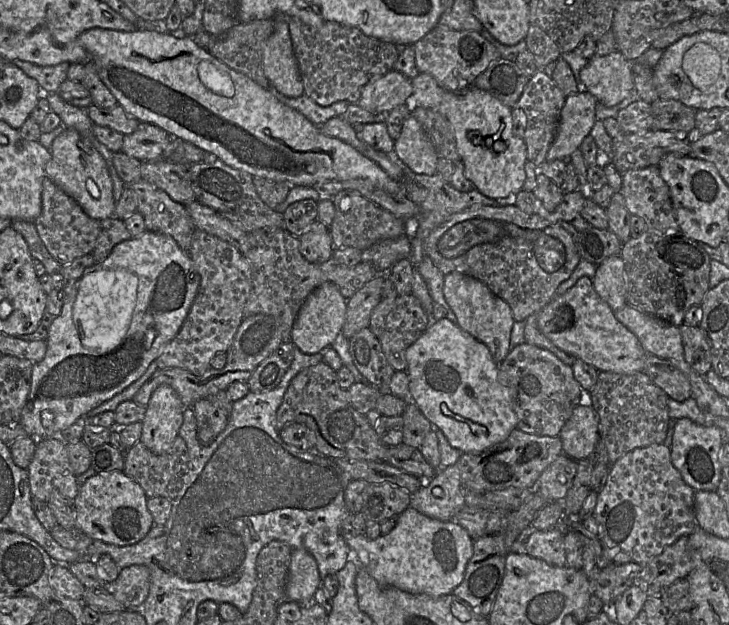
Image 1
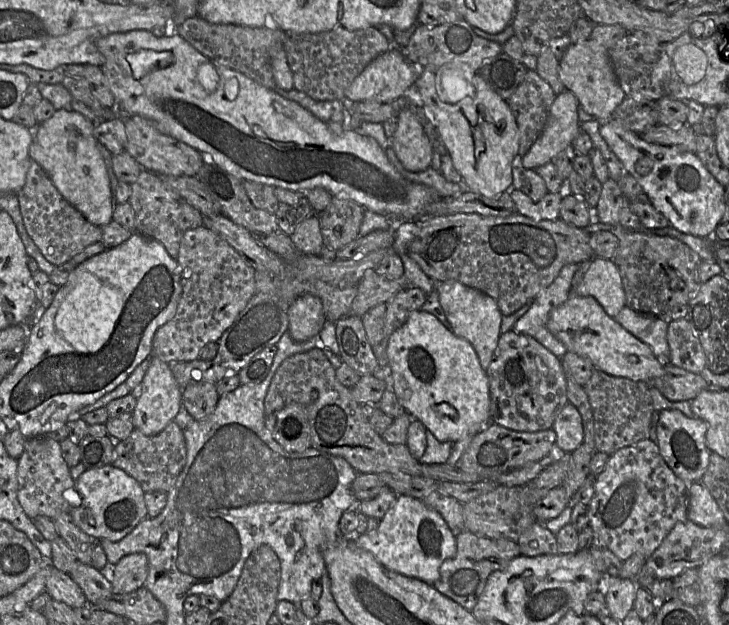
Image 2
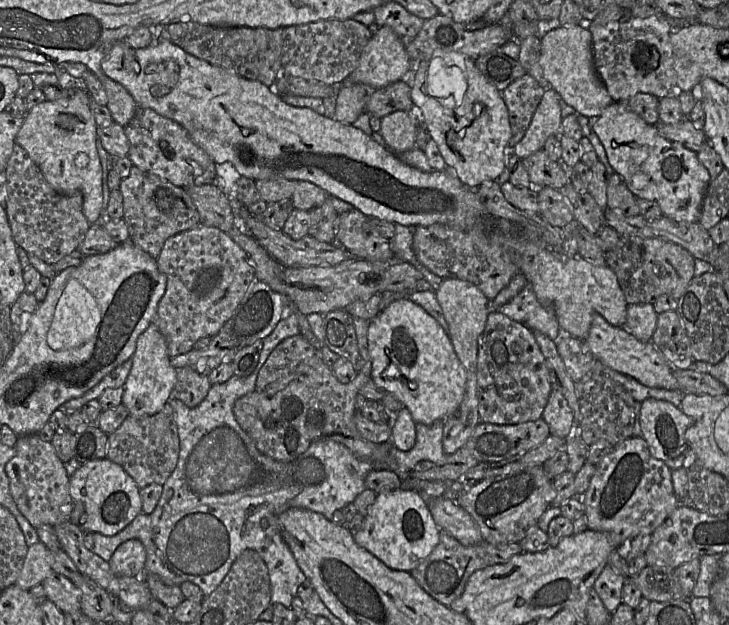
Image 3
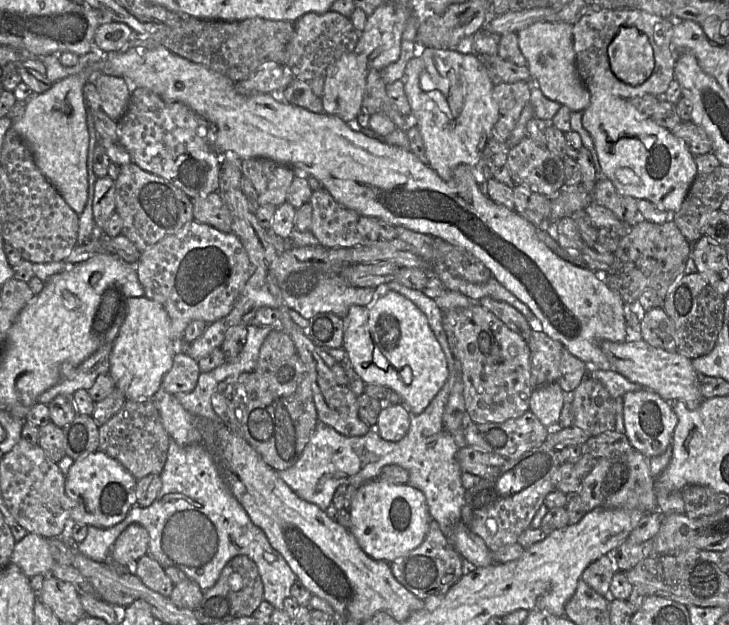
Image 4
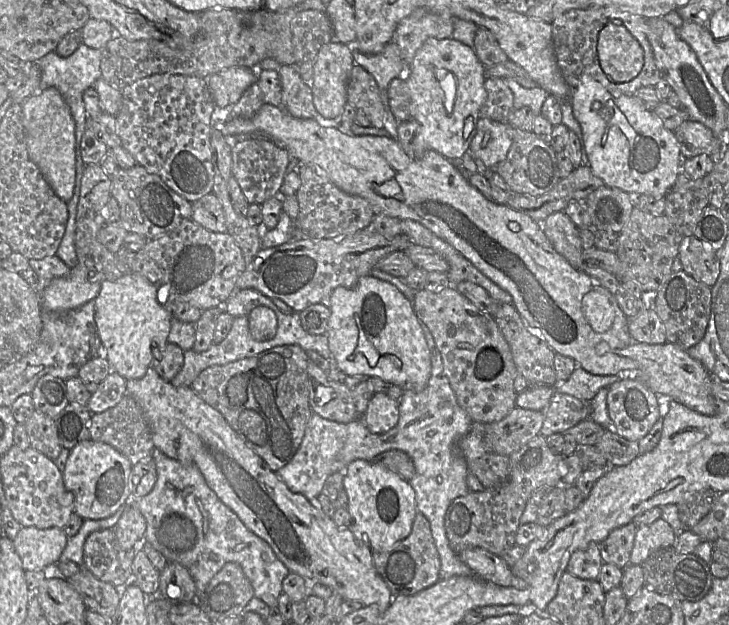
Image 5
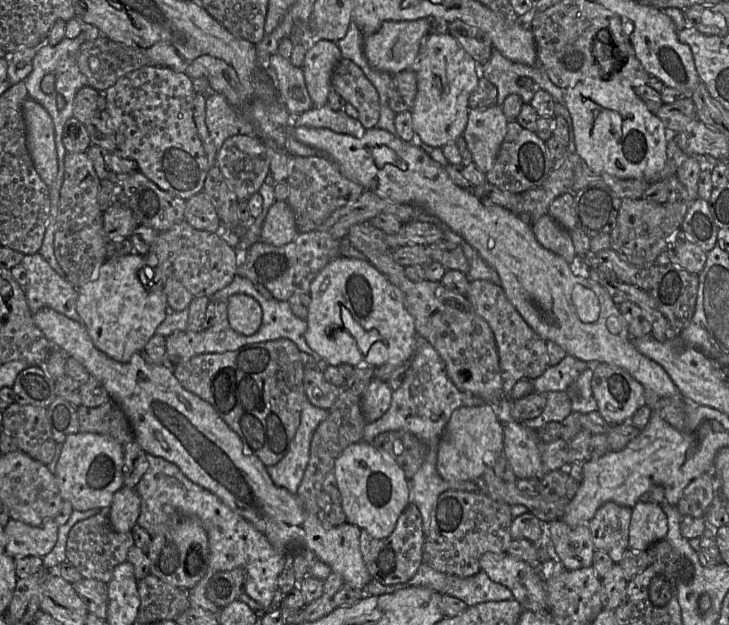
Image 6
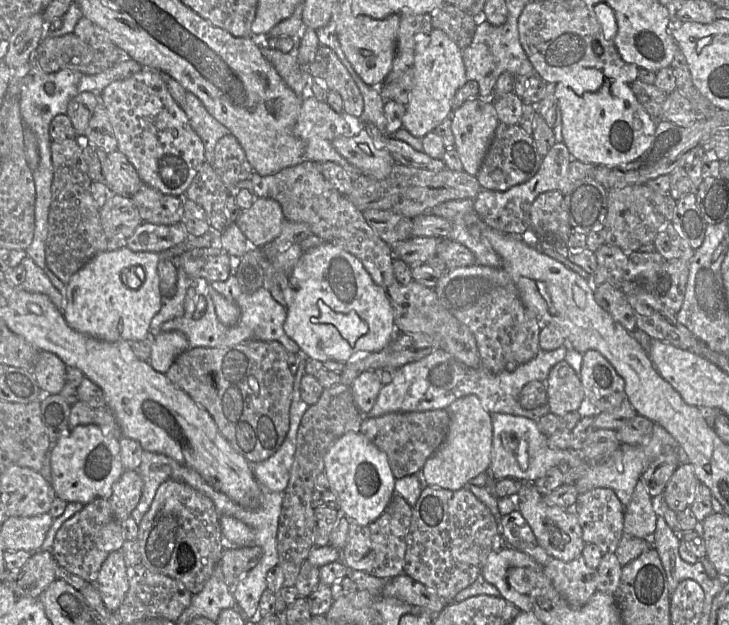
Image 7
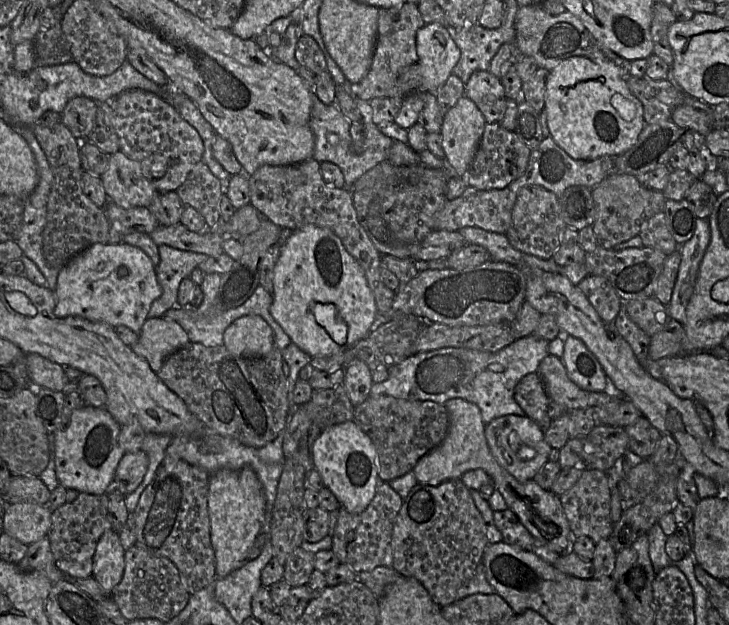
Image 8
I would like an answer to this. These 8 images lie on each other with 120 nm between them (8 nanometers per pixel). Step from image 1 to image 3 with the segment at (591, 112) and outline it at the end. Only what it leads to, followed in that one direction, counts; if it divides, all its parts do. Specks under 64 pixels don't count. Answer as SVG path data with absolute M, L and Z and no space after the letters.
M554 89L545 91L524 137L513 148L519 160L542 150L550 136L561 134L562 102Z

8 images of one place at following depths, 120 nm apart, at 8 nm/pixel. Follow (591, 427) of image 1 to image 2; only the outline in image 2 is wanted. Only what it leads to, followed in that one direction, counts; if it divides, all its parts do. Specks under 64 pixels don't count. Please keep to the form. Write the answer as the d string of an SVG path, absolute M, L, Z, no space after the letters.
M570 402L560 410L552 428L556 433L557 448L565 453L572 453L584 442L581 415Z

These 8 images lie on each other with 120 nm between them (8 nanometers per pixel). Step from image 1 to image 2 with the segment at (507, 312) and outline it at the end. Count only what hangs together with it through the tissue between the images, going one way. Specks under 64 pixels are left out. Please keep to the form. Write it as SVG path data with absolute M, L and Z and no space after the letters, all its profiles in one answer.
M449 279L437 282L439 302L455 335L467 340L475 349L481 367L486 370L501 335L502 313L496 301L485 293Z

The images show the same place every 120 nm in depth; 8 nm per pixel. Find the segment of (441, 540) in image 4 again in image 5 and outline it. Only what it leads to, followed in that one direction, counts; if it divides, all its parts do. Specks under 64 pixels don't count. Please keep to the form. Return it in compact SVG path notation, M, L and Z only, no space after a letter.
M417 513L410 534L383 552L372 552L378 575L393 596L411 596L436 584L441 569L440 557L431 533L429 521Z

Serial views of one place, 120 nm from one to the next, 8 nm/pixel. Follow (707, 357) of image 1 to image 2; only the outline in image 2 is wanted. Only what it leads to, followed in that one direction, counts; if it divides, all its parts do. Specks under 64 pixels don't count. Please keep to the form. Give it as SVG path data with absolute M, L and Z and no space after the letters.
M686 318L670 320L667 329L668 363L695 374L706 367L706 356L697 332Z

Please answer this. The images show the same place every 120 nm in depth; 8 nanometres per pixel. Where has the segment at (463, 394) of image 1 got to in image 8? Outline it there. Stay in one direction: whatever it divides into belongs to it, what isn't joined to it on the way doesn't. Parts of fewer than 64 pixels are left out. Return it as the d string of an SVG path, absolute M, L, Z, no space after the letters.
M305 225L292 231L280 246L273 285L272 317L291 341L311 358L339 354L365 338L377 323L379 311L363 269L329 228Z

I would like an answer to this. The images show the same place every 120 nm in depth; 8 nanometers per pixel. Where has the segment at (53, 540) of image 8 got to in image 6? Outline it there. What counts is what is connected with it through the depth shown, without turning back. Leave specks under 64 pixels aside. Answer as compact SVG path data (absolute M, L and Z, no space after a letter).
M100 510L97 514L80 520L71 528L66 544L66 561L79 571L82 578L108 583L115 567L127 561L128 551L133 545L132 533L115 531L109 521L108 510Z

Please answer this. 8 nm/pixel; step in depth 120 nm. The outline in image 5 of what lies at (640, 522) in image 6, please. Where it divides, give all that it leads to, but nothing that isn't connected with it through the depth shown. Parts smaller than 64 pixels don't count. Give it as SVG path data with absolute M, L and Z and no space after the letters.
M659 518L655 522L636 529L631 564L641 564L654 552L674 546L676 534L667 521Z

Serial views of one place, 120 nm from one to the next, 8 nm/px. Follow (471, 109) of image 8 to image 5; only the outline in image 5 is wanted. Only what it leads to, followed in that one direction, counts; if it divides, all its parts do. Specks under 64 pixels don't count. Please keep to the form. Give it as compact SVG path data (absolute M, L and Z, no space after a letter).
M481 116L469 149L476 159L488 167L493 167L506 158L512 140L513 127L509 123Z

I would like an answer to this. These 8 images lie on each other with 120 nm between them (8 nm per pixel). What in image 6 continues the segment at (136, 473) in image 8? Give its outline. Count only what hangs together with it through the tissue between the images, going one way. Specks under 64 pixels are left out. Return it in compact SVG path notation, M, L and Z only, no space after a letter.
M123 485L114 493L108 508L109 521L113 529L120 533L131 532L137 524L141 499L136 489Z

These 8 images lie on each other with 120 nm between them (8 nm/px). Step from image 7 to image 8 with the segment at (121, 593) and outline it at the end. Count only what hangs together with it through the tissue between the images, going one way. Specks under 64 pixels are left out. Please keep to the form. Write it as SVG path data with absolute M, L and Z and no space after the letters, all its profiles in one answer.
M113 528L106 530L97 543L93 557L92 577L111 595L122 579L125 568L125 550L119 534Z

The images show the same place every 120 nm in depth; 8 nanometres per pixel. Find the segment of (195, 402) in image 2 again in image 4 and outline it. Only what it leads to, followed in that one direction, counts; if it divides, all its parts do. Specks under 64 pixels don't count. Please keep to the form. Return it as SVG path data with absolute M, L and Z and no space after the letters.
M175 352L173 365L162 381L162 388L168 393L187 393L195 389L201 371L198 362L183 352Z

